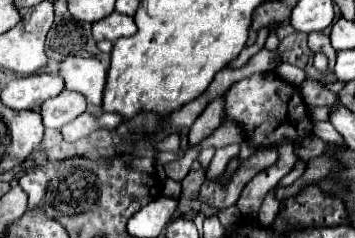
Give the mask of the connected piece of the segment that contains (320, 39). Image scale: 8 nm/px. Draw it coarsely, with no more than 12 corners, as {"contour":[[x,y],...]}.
{"contour":[[309,34],[309,48],[313,54],[325,54],[329,70],[335,64],[335,50],[327,34]]}

